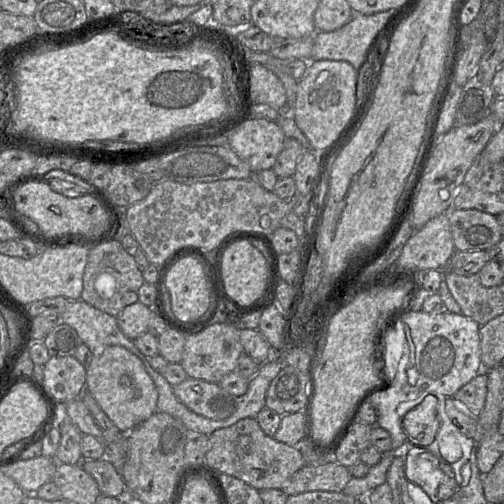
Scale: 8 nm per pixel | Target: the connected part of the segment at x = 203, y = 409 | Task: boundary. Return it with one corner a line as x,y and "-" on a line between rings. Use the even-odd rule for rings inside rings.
188,377
173,386
176,398
194,413
212,420
223,420
229,417
236,406
236,397
223,390
219,384

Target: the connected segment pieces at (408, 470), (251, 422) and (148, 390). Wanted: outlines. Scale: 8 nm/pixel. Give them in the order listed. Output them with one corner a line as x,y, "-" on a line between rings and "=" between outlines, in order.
410,445
404,450
405,475
412,483
419,486
435,503
435,490
455,477
454,469
445,461
440,461
427,448
=
244,418
209,435
209,450
203,467
233,476
254,489
281,489
282,484
306,465
299,446
290,446
267,436
255,418
=
107,346
101,353
92,354
92,359
86,367
85,390
92,395
102,411
123,434
128,434
157,412
158,392
152,378
141,360
122,346

